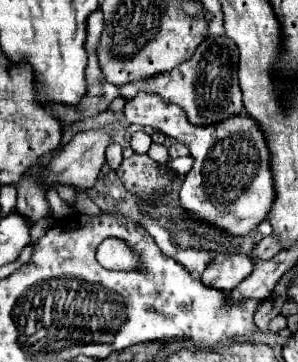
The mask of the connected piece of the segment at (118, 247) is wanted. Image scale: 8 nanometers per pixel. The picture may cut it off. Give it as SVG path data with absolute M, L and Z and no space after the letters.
M107 238L97 248L97 260L103 268L109 270L139 270L141 258L135 250L119 238Z

